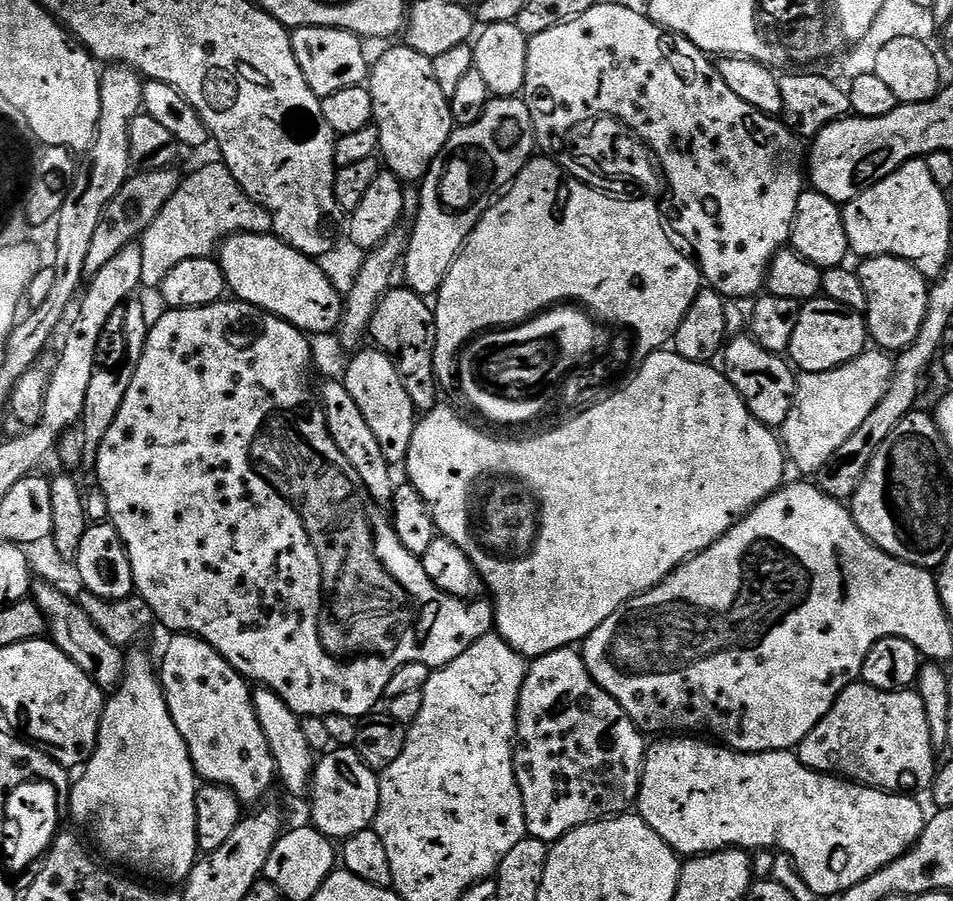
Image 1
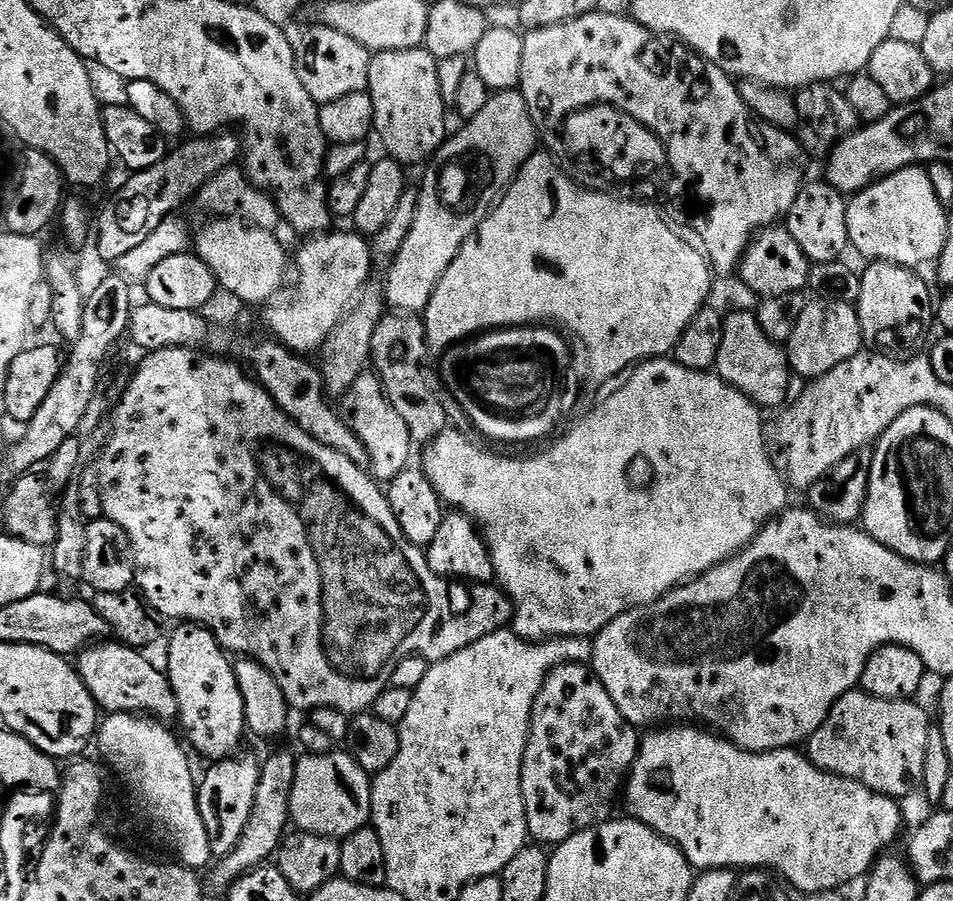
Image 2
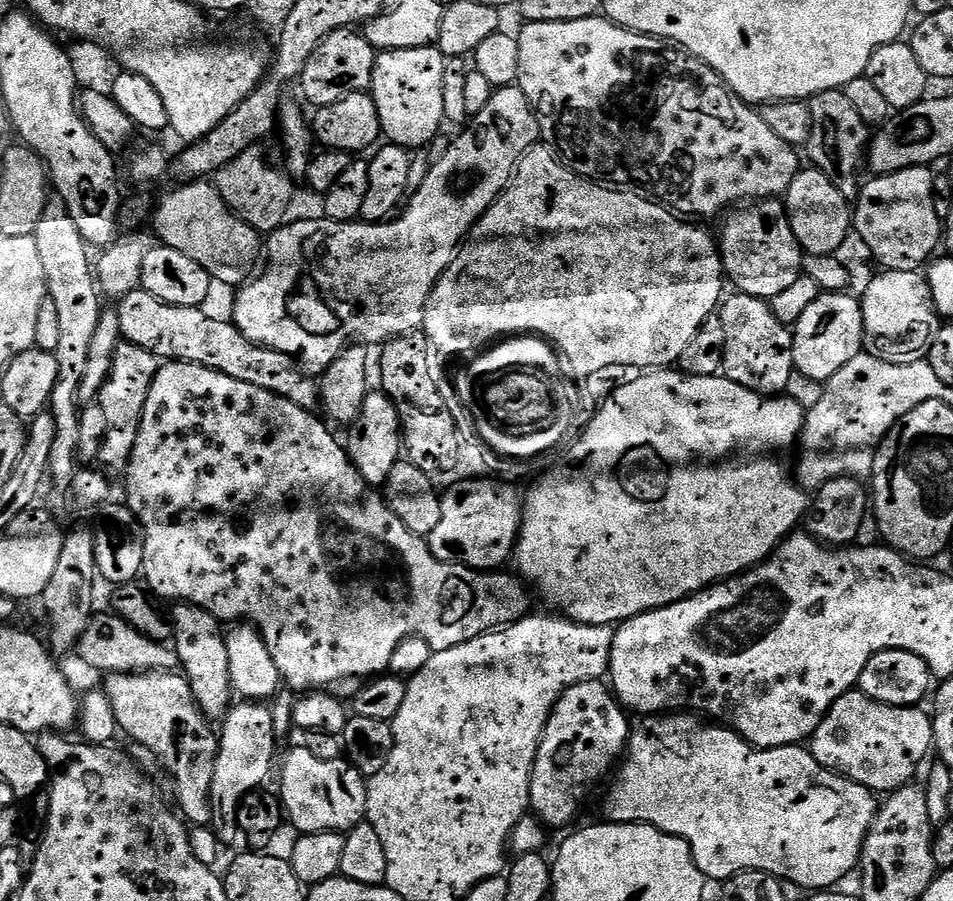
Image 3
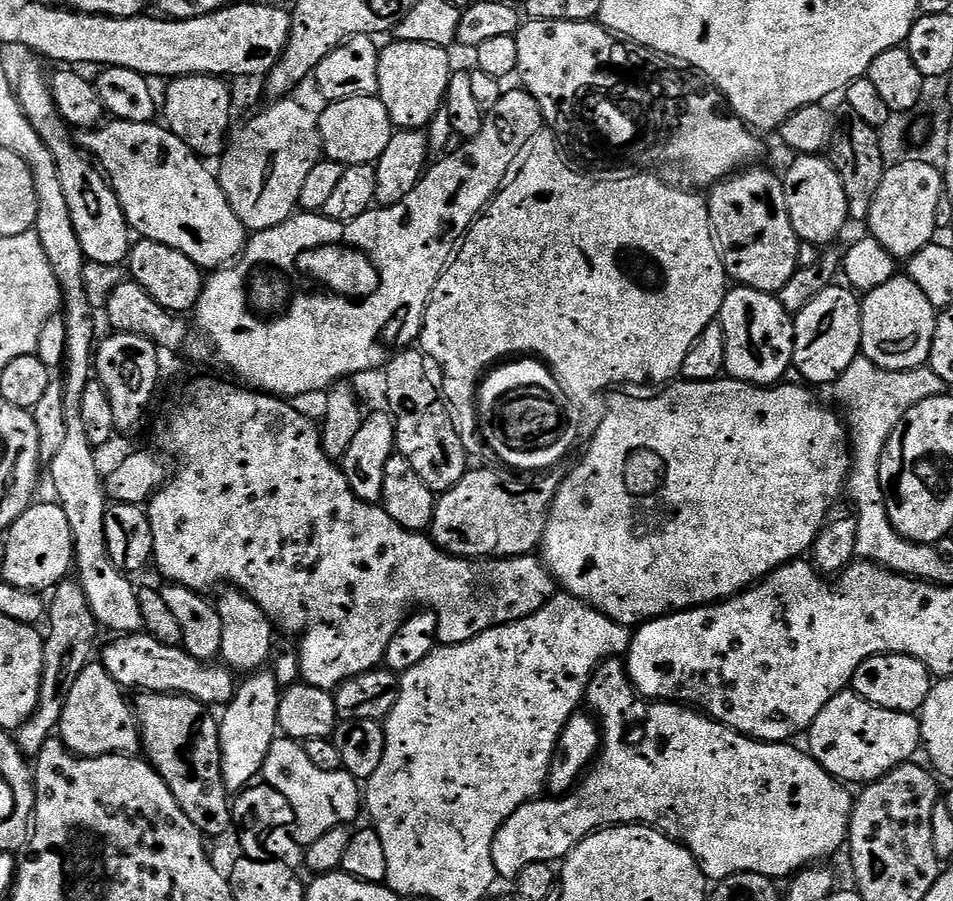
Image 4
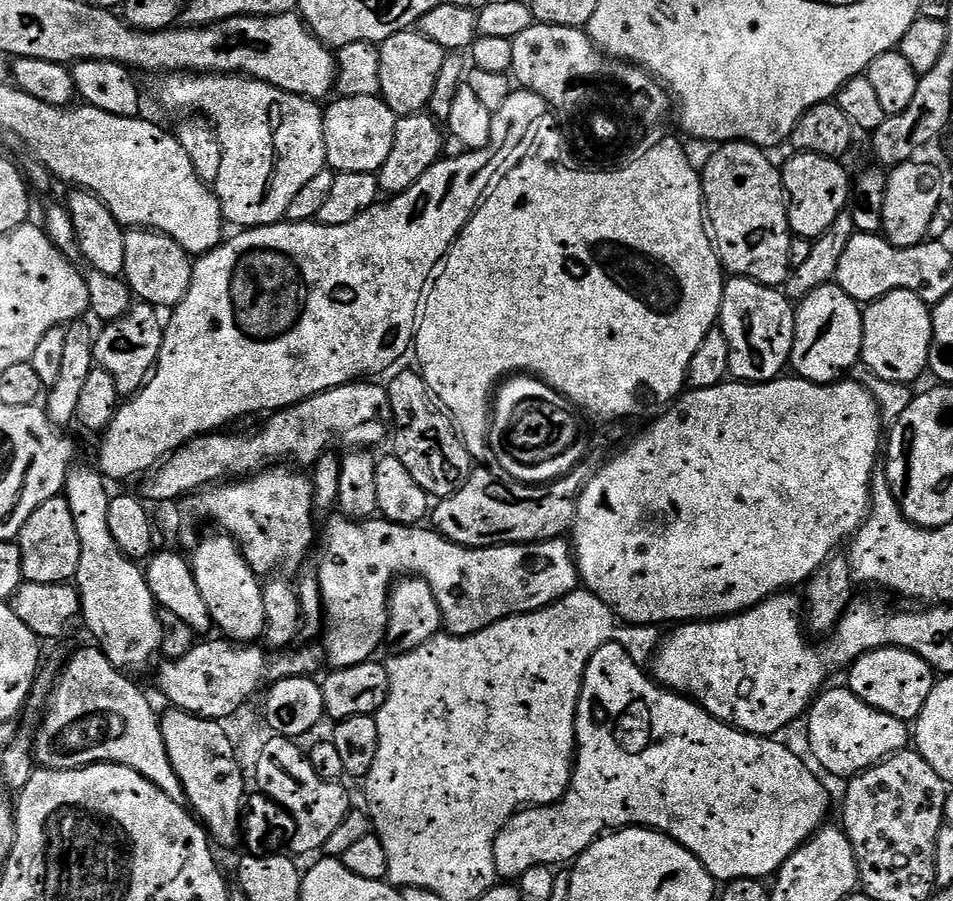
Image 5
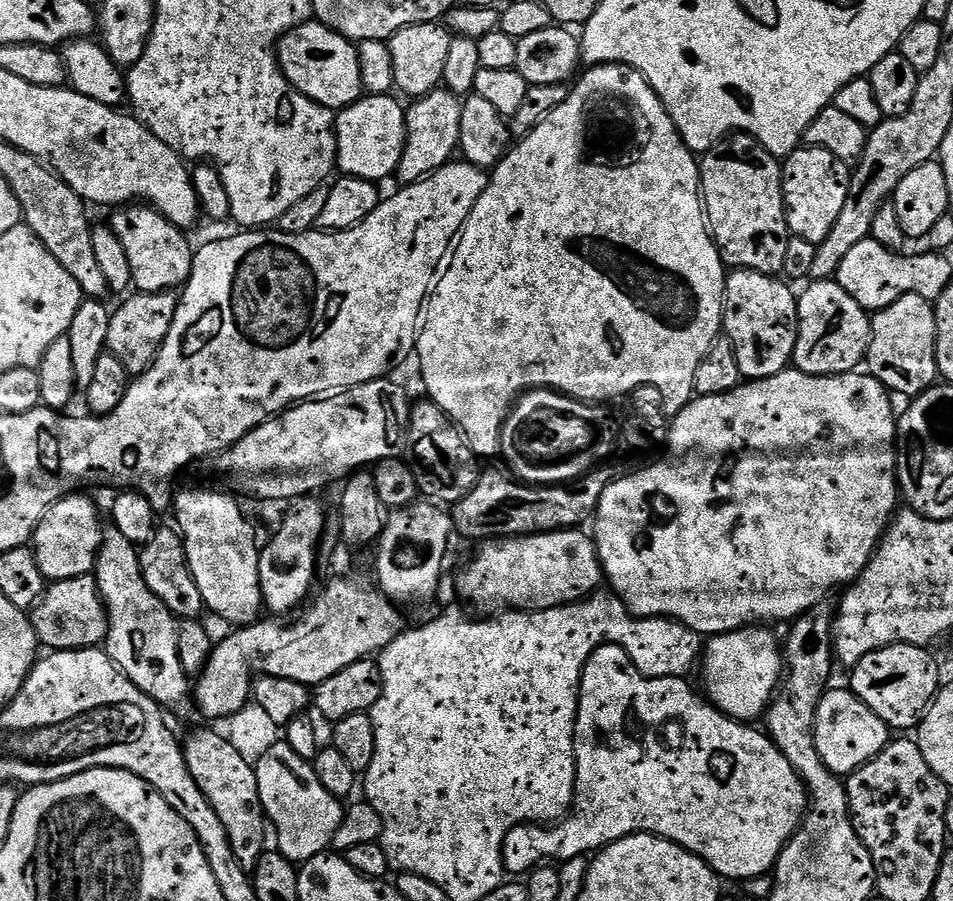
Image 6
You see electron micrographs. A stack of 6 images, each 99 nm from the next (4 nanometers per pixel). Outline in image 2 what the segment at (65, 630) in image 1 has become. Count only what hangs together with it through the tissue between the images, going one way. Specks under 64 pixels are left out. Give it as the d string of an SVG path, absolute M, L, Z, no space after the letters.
M119 642L108 643L89 644L83 652L79 653L74 664L86 690L90 690L97 709L108 714L131 712L133 714L147 714L161 722L175 721L180 714L178 698L174 698L174 690L170 686L167 675L161 669L159 672L144 657L147 655L143 651L129 648L128 645Z

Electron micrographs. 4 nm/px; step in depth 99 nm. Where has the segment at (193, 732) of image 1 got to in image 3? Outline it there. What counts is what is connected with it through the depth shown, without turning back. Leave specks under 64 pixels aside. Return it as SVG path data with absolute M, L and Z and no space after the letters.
M180 602L173 608L176 609L170 612L170 623L179 671L188 680L196 705L204 716L223 717L233 703L234 693L230 682L226 636L221 621L216 620L214 614L193 604Z

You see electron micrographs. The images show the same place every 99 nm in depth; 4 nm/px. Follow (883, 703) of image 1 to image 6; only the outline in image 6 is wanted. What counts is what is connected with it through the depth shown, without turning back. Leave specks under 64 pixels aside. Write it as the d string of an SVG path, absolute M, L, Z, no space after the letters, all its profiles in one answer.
M829 687L818 702L812 727L814 742L822 762L835 776L847 778L870 762L890 742L890 729L847 687Z

